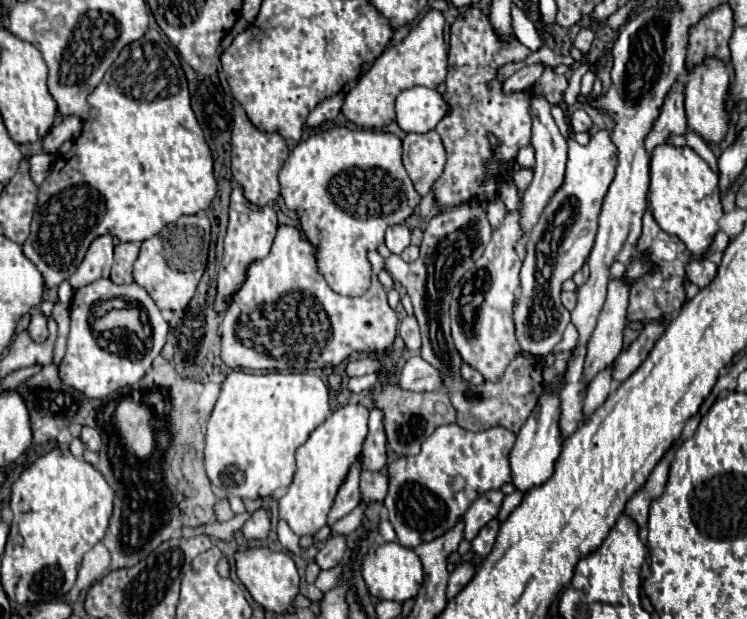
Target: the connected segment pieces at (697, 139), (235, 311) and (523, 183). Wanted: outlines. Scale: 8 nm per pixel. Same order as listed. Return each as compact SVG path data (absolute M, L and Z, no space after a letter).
M688 131L685 134L687 145L691 147L707 164L711 167L713 172L719 174L719 168L717 168L717 157L707 146L706 142L695 132Z
M279 226L273 248L269 256L257 260L249 266L247 278L239 292L233 296L221 330L221 360L229 368L251 368L251 370L313 370L327 364L339 366L353 352L375 352L385 354L391 350L391 344L397 334L397 314L387 304L387 294L377 274L383 270L385 260L377 251L367 254L371 263L371 288L357 298L341 296L333 292L327 282L321 278L313 258L313 246L305 236L299 234L293 226Z
M521 168L519 172L513 174L513 182L519 190L519 196L523 196L523 192L527 190L527 184L531 184L531 176L533 176L533 168Z

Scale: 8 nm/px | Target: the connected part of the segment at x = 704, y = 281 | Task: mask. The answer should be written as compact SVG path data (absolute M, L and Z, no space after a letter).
M693 258L687 264L687 280L699 288L705 288L717 274L717 266L709 258Z

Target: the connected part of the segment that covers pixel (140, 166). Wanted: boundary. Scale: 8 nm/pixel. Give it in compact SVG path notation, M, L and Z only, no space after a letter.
M147 30L145 38L127 44L101 84L89 94L89 104L91 114L81 136L67 158L57 160L51 174L39 186L33 230L23 244L23 254L39 268L47 288L57 288L77 270L97 236L111 234L121 242L143 242L181 216L207 210L217 194L213 154L193 114L181 60L161 32Z

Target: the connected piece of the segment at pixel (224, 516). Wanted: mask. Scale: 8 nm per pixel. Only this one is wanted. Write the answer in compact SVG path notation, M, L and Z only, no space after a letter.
M219 498L217 504L213 506L213 510L215 510L217 522L225 522L225 520L231 520L231 518L235 516L233 510L231 510L231 506L229 506L229 500L227 500L227 498Z

